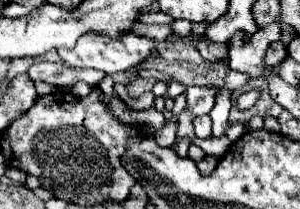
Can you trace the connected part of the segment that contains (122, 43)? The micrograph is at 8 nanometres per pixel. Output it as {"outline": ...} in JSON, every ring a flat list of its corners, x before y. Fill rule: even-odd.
{"outline":[[86,34,78,40,78,44,72,50,58,48,58,56,72,68,94,68,94,70,102,70,106,74,116,74,116,72,126,72,128,68,134,68,140,62,144,62,152,54,154,48,156,48,156,44,146,36,128,34,122,40,110,40,104,36]]}

